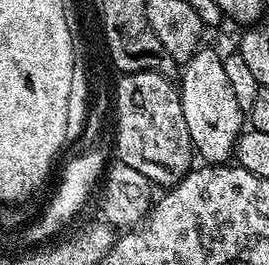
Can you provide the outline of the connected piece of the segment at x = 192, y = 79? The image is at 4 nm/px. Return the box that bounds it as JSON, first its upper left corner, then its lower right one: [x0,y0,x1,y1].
[181,46,245,165]

